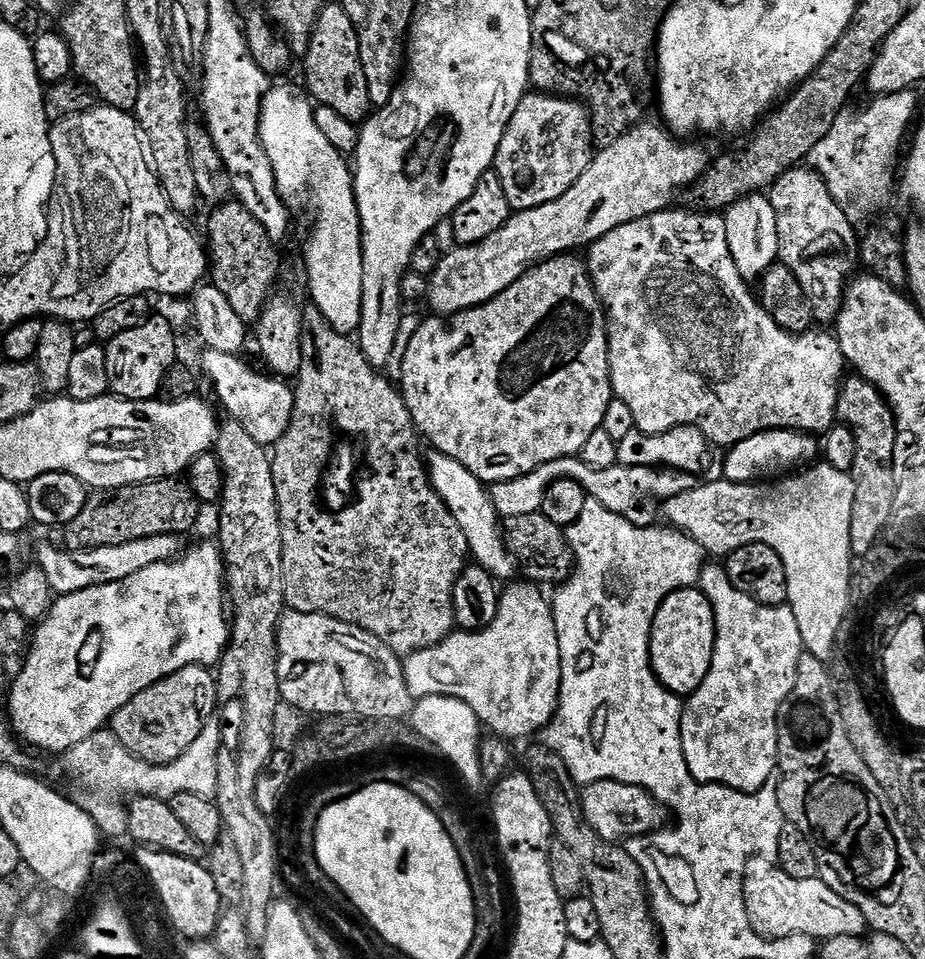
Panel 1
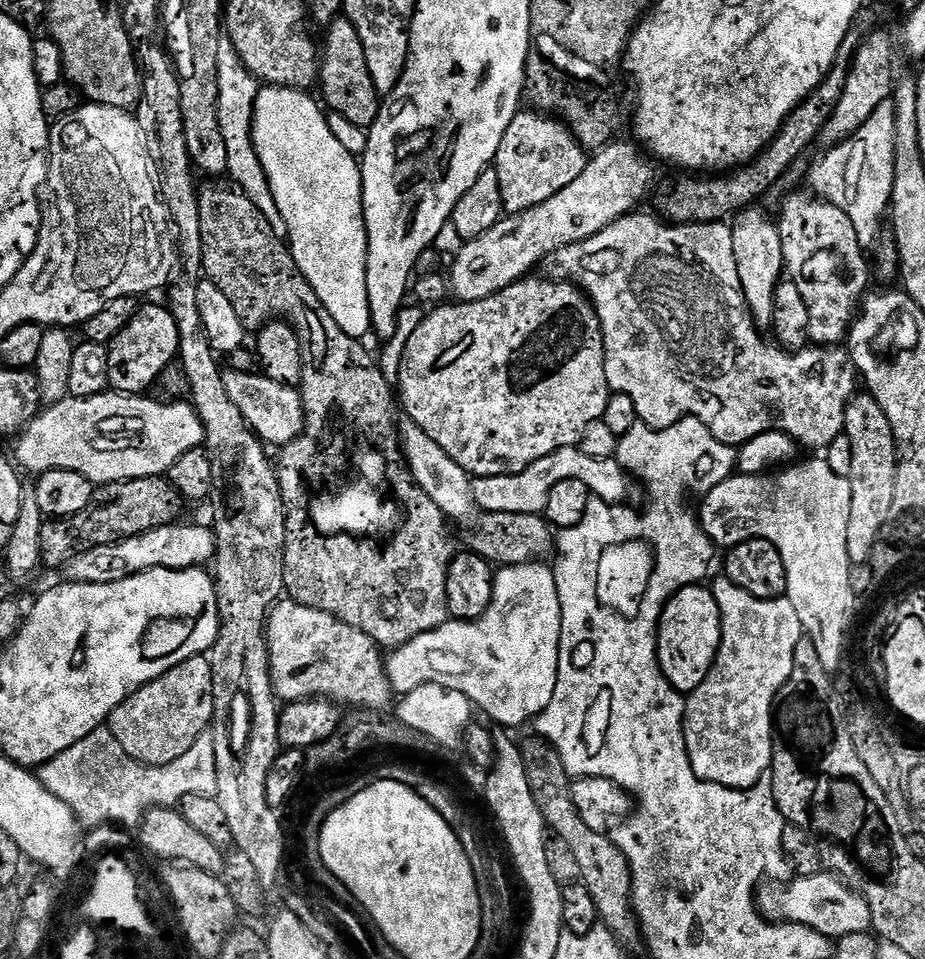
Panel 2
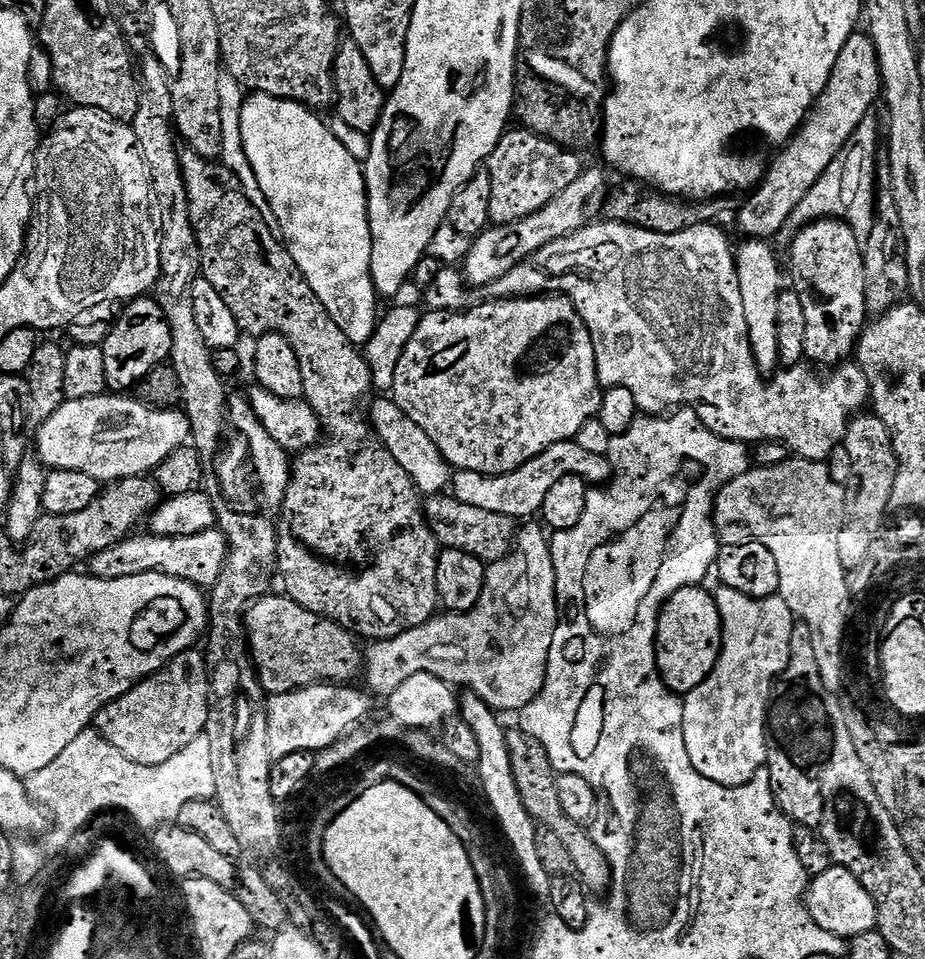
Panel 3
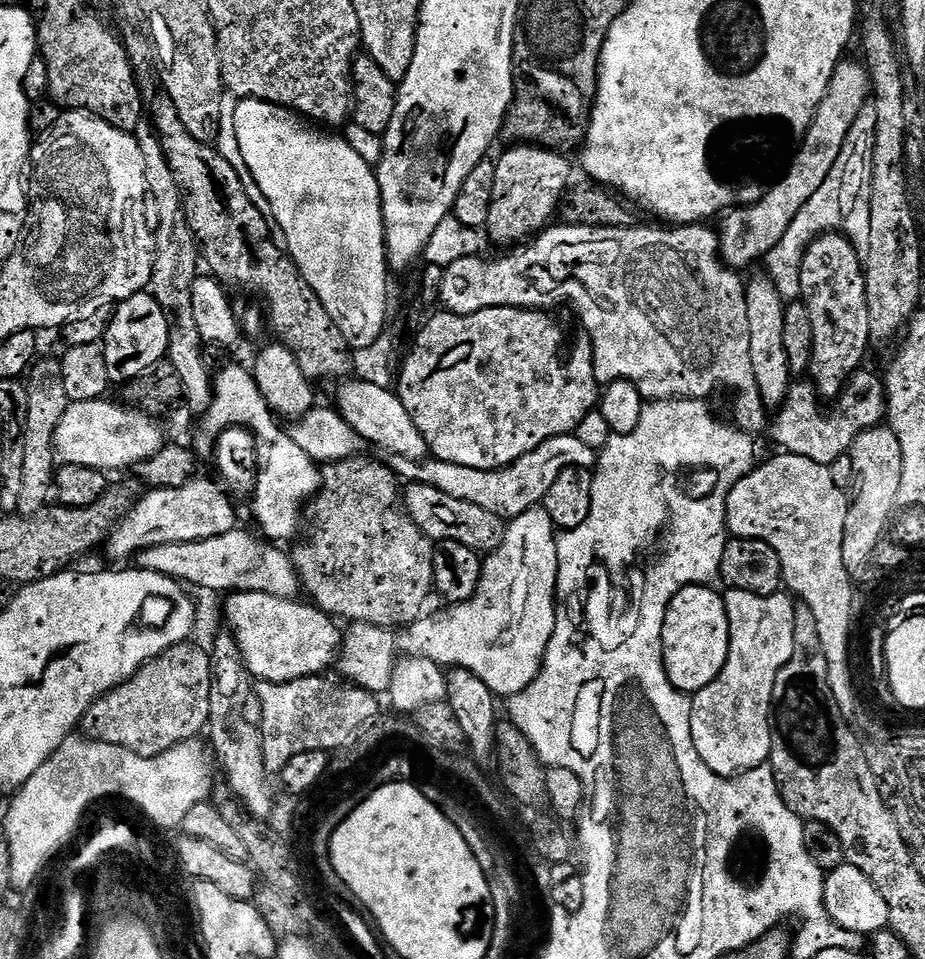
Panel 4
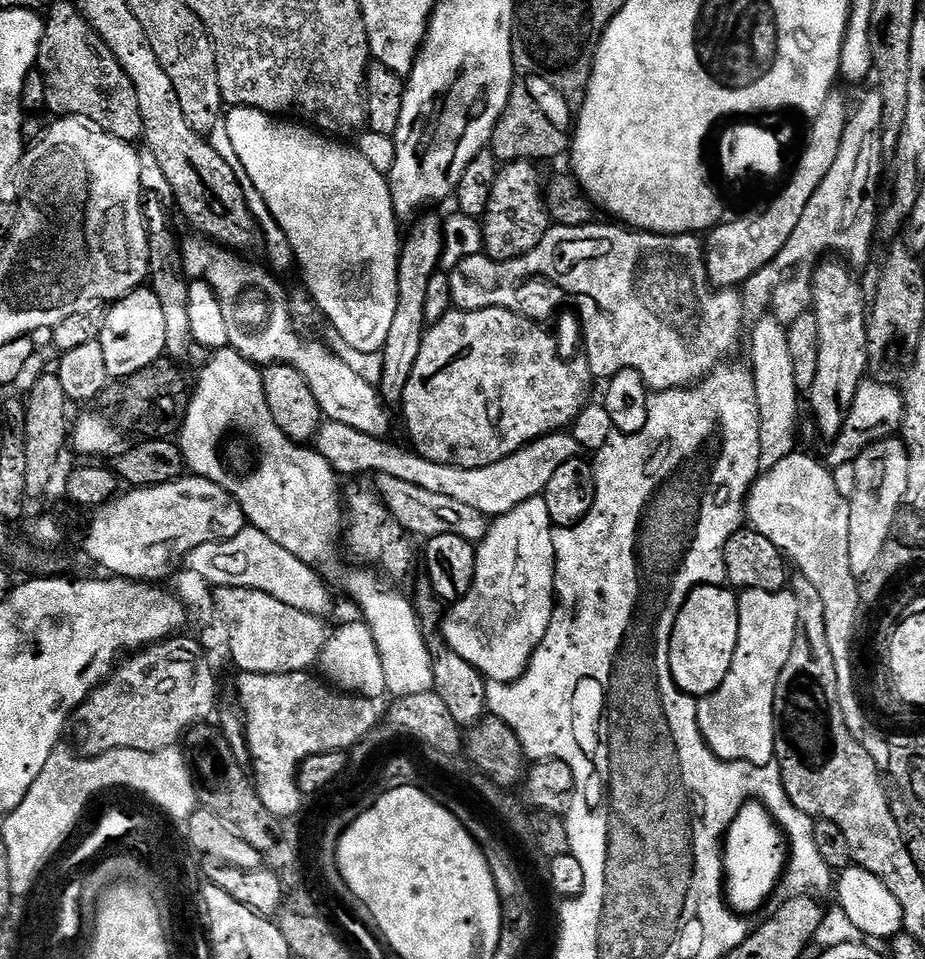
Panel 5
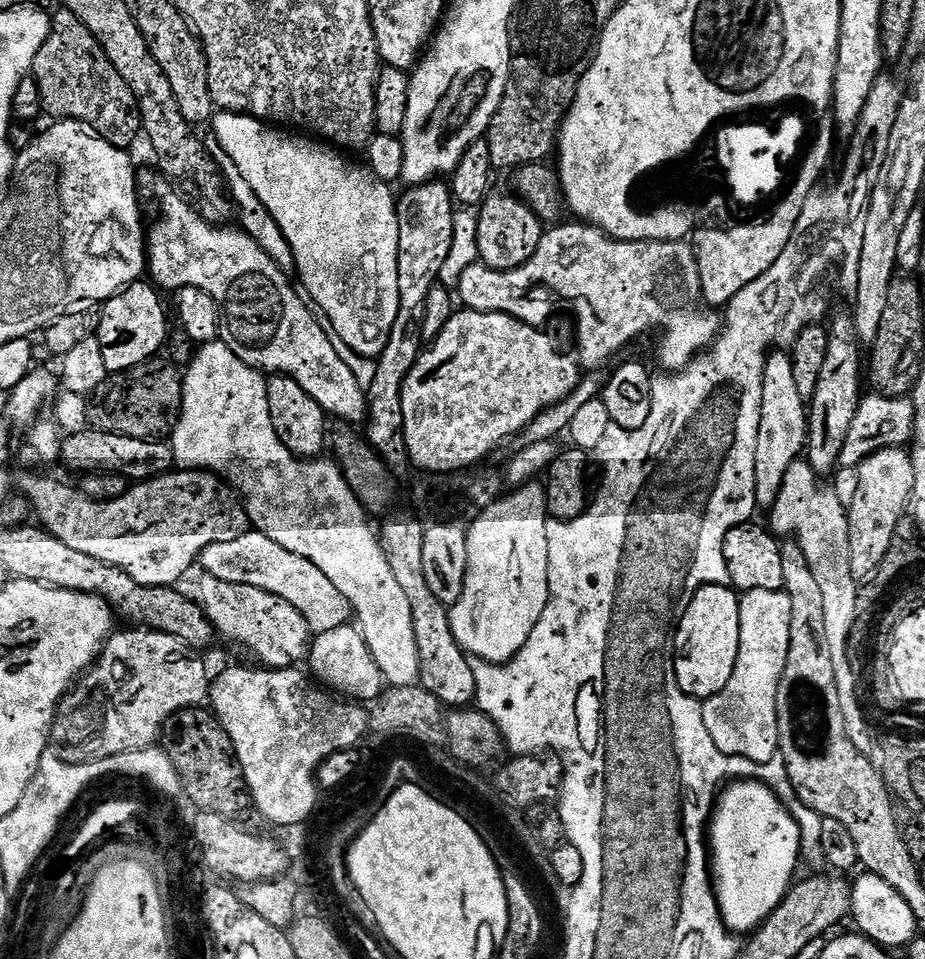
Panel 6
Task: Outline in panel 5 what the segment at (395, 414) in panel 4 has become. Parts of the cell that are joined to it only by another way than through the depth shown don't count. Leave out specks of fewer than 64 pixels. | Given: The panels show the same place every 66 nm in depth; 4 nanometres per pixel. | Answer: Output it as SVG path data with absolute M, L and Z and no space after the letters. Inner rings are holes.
M192 238L196 240L183 241L182 244L182 267L184 275L189 281L204 280L211 288L216 291L218 302L222 302L222 314L226 317L226 332L228 342L235 348L242 358L251 360L257 366L267 366L270 364L289 364L306 378L310 390L314 390L314 398L318 398L318 406L321 413L328 420L342 422L342 426L354 426L354 430L362 430L362 434L371 436L387 437L388 427L392 420L388 417L389 409L386 407L377 385L365 382L359 374L354 374L342 358L338 358L332 352L327 343L319 344L316 340L303 340L296 333L297 321L292 314L289 293L284 293L281 282L263 263L251 264L248 260L243 260L243 255L229 250L215 242L209 242L204 238Z

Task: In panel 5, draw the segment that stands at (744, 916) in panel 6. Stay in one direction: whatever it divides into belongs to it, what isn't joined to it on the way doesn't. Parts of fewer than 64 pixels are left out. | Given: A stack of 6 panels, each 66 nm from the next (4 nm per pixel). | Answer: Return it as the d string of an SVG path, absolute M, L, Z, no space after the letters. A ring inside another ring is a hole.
M750 802L739 811L724 840L726 899L738 914L756 911L781 883L786 871L786 836L768 809Z

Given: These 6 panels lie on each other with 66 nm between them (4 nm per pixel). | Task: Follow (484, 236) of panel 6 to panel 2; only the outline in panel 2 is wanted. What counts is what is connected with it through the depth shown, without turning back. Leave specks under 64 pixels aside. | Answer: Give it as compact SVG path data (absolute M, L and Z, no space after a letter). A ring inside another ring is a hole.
M535 110L517 112L510 126L506 126L506 134L502 134L502 146L498 146L494 161L504 212L525 212L554 198L558 190L566 190L586 170L589 159L589 153L559 120Z

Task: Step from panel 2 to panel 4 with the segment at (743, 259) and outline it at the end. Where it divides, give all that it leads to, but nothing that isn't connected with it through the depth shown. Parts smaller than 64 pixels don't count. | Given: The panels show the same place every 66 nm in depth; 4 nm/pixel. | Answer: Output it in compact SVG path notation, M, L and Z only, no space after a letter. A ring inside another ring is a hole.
M761 274L745 287L747 294L747 326L750 330L750 360L753 367L755 384L765 407L778 408L788 396L788 389L794 383L790 362L786 358L783 345L783 323L785 322L786 302L776 288L771 277Z

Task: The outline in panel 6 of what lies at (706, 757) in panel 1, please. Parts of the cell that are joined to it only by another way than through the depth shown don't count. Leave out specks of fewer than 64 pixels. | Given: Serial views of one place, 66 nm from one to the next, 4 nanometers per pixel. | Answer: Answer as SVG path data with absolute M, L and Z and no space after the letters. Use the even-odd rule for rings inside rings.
M754 590L740 596L740 645L738 662L734 662L734 674L730 682L718 694L703 701L706 730L714 738L714 746L727 756L750 758L750 762L768 764L778 755L778 686L782 682L782 670L786 670L786 654L790 650L790 598L781 590Z

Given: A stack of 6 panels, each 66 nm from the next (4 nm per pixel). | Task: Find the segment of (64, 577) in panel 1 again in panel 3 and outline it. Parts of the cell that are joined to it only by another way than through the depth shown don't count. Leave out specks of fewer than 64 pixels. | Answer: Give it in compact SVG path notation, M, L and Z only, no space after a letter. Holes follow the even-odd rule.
M219 527L207 528L198 534L185 536L154 536L151 534L133 534L120 544L102 550L90 561L91 575L113 580L114 578L130 578L134 574L161 572L170 578L182 578L186 582L211 589L224 570L228 560L228 539Z

